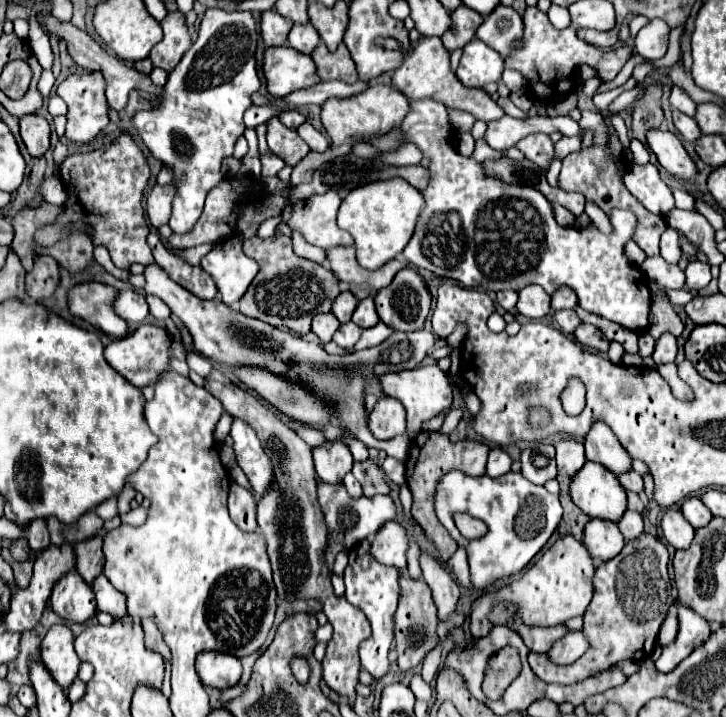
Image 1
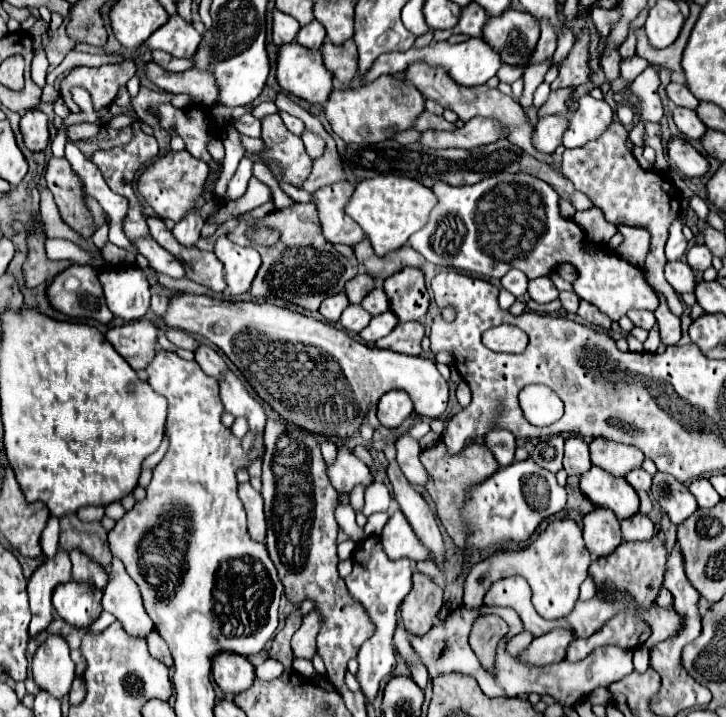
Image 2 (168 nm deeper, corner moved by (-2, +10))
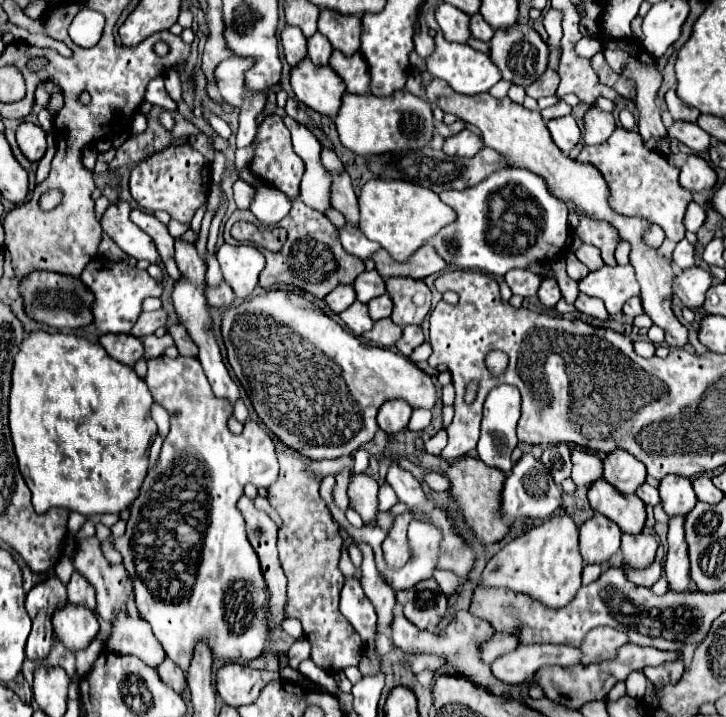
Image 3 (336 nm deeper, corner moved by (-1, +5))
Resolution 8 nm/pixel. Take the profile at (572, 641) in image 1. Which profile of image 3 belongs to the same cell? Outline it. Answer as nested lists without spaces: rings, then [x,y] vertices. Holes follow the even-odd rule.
[[[517,645],[511,653],[505,653],[497,657],[497,661],[491,663],[491,673],[505,685],[523,685],[531,683],[535,679],[535,673],[541,667],[573,667],[581,663],[581,649],[567,647],[567,645]]]

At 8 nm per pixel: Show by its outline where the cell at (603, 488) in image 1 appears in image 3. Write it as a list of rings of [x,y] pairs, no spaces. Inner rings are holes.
[[[599,479],[589,487],[589,503],[593,511],[615,521],[623,533],[639,535],[645,527],[645,503],[637,495],[625,497],[605,479]]]

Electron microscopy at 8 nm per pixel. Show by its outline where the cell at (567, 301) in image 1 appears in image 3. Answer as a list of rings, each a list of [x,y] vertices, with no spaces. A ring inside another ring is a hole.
[[[567,253],[565,257],[567,257],[567,275],[569,275],[571,279],[581,281],[583,277],[587,277],[589,269],[587,269],[587,267],[585,267],[573,253]]]

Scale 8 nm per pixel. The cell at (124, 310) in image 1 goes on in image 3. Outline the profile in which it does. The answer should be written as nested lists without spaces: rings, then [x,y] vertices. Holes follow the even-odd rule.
[[[95,257],[83,269],[81,281],[95,295],[93,323],[101,333],[129,333],[141,313],[141,301],[145,297],[161,297],[163,293],[163,285],[155,281],[145,269],[137,269],[137,259],[133,257],[125,261],[109,261],[105,257]]]

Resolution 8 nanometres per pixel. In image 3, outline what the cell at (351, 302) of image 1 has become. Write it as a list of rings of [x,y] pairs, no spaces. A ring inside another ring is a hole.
[[[363,271],[357,277],[357,281],[353,281],[353,287],[361,303],[367,303],[373,297],[379,297],[385,293],[385,281],[377,271]]]

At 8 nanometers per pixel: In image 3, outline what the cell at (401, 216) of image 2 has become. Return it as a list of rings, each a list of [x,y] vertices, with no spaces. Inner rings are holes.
[[[367,181],[359,195],[359,207],[359,229],[365,233],[367,239],[377,241],[383,249],[387,249],[395,261],[407,261],[437,231],[455,221],[453,209],[445,205],[437,193],[409,181]]]

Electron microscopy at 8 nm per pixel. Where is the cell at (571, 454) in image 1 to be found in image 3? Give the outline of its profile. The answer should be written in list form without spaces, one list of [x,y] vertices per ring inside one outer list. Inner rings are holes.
[[[573,449],[571,459],[573,459],[571,479],[575,481],[575,485],[589,487],[591,483],[603,479],[603,459],[599,455],[585,449]]]

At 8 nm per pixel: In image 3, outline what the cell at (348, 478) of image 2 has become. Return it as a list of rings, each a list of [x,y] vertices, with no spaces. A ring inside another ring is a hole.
[[[353,473],[349,483],[349,505],[361,515],[365,525],[373,525],[377,519],[377,491],[379,485],[365,473]]]

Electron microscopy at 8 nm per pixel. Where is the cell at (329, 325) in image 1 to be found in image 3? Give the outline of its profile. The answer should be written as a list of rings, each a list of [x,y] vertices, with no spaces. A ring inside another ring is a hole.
[[[337,285],[337,289],[333,289],[333,293],[329,293],[329,297],[325,297],[325,303],[333,313],[341,313],[349,305],[353,305],[355,299],[357,299],[355,289],[351,285]]]

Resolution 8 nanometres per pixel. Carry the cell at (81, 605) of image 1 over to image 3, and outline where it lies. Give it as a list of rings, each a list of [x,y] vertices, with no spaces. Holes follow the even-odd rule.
[[[65,605],[57,611],[57,615],[53,615],[53,635],[71,653],[87,649],[89,643],[95,639],[97,631],[97,615],[85,607]]]

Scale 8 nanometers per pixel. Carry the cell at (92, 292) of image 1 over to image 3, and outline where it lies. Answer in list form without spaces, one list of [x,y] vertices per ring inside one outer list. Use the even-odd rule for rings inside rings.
[[[31,273],[25,281],[19,281],[19,295],[23,297],[25,313],[37,323],[45,323],[55,329],[79,329],[93,321],[93,293],[77,277],[61,277],[59,273]]]

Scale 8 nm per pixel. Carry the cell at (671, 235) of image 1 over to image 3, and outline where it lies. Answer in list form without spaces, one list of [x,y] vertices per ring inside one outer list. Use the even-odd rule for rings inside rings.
[[[681,239],[673,251],[673,261],[681,269],[695,267],[695,245],[691,245],[687,239]]]

